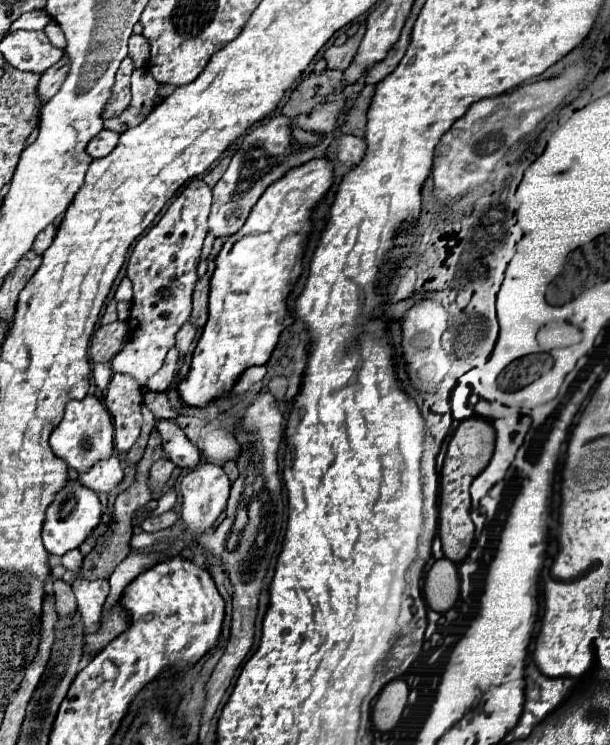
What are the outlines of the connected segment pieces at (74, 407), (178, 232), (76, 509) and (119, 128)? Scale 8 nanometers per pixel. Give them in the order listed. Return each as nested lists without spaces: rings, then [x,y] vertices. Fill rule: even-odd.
[[[87,395],[81,401],[69,401],[65,407],[63,421],[51,433],[49,443],[51,443],[53,453],[59,459],[63,459],[71,469],[75,469],[77,473],[87,473],[95,463],[109,459],[115,453],[115,449],[113,449],[113,421],[109,417],[109,411],[93,395]]]
[[[193,179],[181,195],[169,205],[157,225],[141,237],[129,257],[127,277],[133,283],[133,307],[129,315],[129,339],[113,357],[115,373],[127,373],[141,385],[155,375],[167,351],[175,345],[175,335],[191,315],[193,287],[197,283],[197,265],[203,239],[209,231],[207,217],[211,209],[211,189],[203,179]]]
[[[75,477],[69,479],[69,483],[57,493],[53,505],[49,505],[47,509],[47,521],[43,527],[45,549],[57,557],[63,557],[67,551],[77,549],[99,525],[101,515],[103,515],[103,509],[101,509],[97,493],[93,493],[91,489],[85,489]]]
[[[135,69],[133,77],[131,77],[133,99],[131,99],[129,107],[119,117],[107,119],[103,123],[103,127],[111,129],[111,131],[117,131],[117,133],[123,133],[131,127],[139,125],[153,111],[153,101],[157,97],[157,87],[159,87],[159,83],[153,81],[153,77],[149,77],[147,69]]]

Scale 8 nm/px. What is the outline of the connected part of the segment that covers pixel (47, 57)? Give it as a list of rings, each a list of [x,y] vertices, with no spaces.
[[[19,31],[3,39],[3,57],[19,71],[45,73],[63,57],[63,49],[53,47],[43,31]]]

